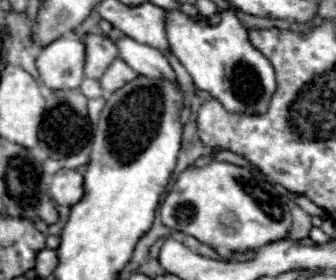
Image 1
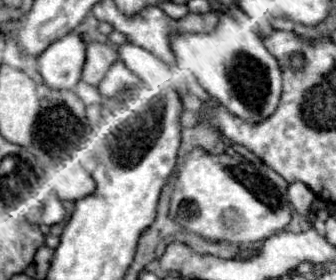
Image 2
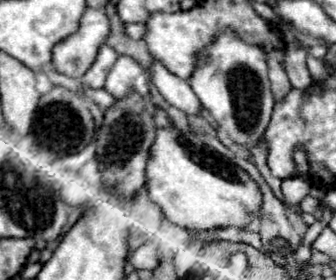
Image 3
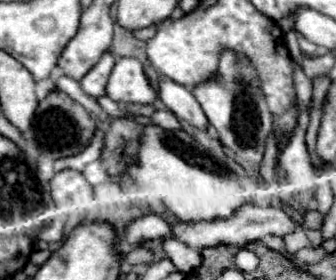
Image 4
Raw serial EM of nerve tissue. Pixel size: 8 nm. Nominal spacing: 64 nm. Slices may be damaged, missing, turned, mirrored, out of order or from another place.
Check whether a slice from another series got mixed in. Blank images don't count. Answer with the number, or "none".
none

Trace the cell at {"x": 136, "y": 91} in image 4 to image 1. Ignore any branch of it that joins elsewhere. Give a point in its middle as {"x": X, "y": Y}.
{"x": 119, "y": 74}

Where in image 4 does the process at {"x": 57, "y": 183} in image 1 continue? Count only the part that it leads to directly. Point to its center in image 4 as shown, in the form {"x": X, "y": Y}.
{"x": 69, "y": 188}

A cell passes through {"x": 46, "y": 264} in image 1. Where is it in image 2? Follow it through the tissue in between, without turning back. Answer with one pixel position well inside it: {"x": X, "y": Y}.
{"x": 43, "y": 257}

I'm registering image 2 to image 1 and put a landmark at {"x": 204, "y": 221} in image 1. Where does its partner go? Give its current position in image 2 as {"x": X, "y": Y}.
{"x": 208, "y": 218}

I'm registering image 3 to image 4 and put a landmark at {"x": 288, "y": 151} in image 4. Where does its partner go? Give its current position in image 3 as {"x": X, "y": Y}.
{"x": 290, "y": 148}

